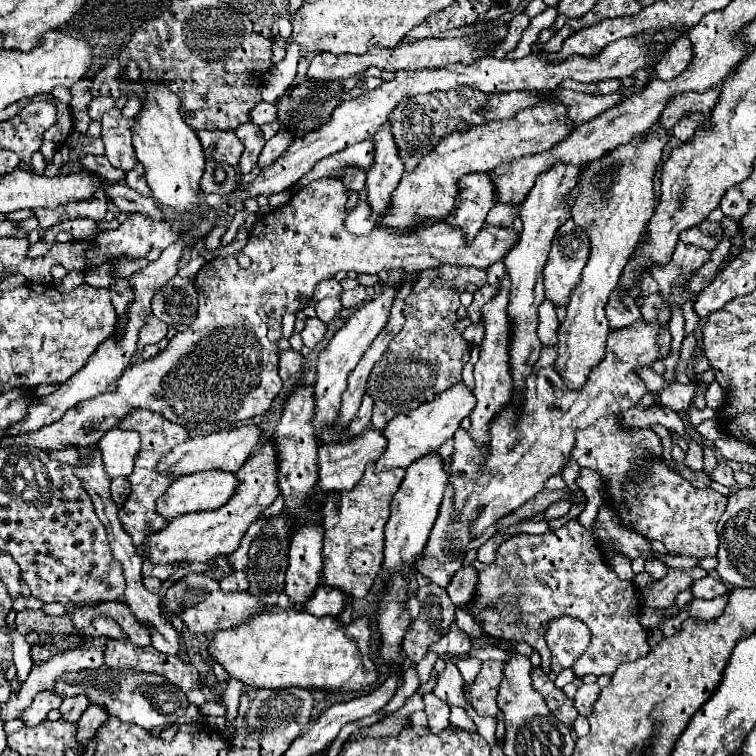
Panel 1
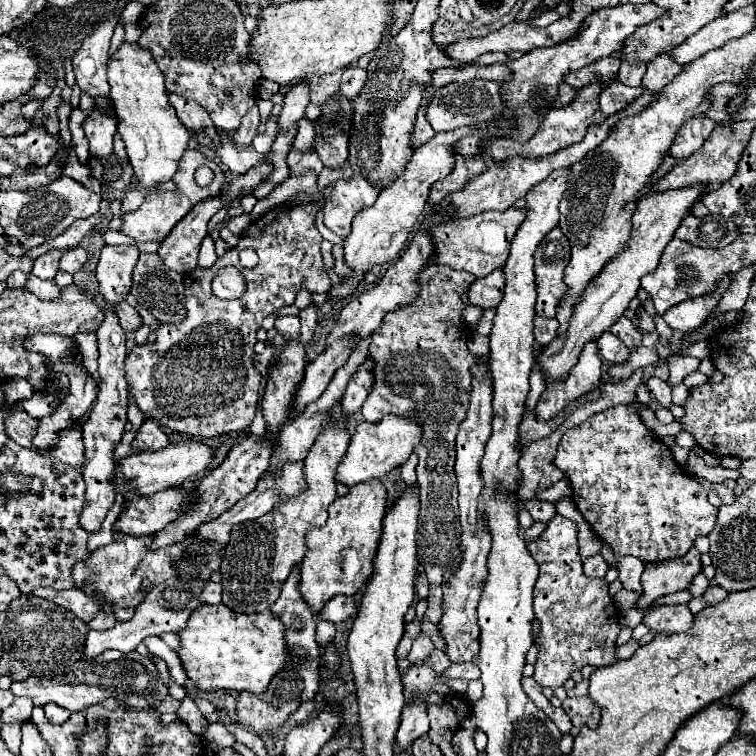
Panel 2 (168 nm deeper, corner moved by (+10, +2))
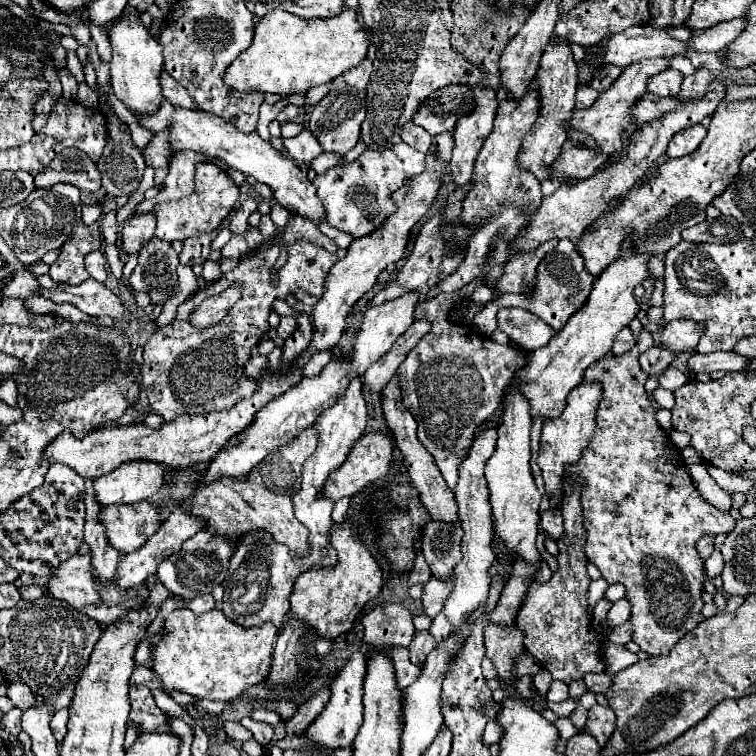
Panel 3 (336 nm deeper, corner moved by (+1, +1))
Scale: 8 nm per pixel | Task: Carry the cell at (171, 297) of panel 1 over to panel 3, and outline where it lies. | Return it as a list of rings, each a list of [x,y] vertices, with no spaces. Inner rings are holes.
[[[152,236],[150,244],[146,244],[138,256],[138,266],[130,276],[130,284],[136,290],[148,292],[152,304],[158,304],[160,300],[168,300],[176,288],[176,266],[178,254],[172,244]]]

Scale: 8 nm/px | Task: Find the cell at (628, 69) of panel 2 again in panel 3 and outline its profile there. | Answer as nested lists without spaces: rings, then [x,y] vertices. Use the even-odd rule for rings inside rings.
[[[676,56],[671,59],[670,67],[682,72],[684,76],[692,75],[696,69],[687,57]]]

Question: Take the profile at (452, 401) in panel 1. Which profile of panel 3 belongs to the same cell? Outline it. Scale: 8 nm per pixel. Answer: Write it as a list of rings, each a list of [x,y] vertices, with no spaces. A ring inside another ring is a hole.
[[[364,434],[362,438],[358,438],[354,442],[354,448],[350,448],[350,456],[346,458],[346,464],[342,464],[342,468],[336,468],[328,476],[326,484],[322,486],[322,496],[336,502],[336,500],[340,500],[344,496],[358,494],[364,486],[368,486],[374,480],[388,474],[390,460],[392,460],[392,440],[388,436],[384,436],[384,434]]]

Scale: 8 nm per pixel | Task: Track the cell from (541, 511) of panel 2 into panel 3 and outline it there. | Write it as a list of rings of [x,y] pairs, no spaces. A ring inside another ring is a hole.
[[[546,510],[540,514],[540,524],[542,528],[548,532],[548,536],[552,540],[560,540],[562,534],[564,534],[564,528],[562,528],[562,516],[558,510]]]

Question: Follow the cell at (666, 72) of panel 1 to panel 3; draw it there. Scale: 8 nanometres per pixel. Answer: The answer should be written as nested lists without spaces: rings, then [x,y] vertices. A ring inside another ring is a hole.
[[[668,68],[668,70],[664,70],[664,72],[660,72],[660,74],[656,74],[656,76],[650,78],[648,90],[654,92],[656,96],[660,96],[660,98],[676,96],[682,80],[684,80],[684,76],[682,76],[678,70]]]

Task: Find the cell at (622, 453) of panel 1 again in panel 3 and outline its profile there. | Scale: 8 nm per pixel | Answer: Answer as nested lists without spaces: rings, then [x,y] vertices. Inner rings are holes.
[[[644,330],[644,332],[640,334],[638,344],[636,344],[634,348],[630,348],[630,352],[624,352],[622,356],[602,358],[602,360],[594,362],[594,364],[584,372],[582,382],[598,382],[598,384],[602,384],[602,400],[600,400],[600,406],[598,406],[598,412],[596,412],[596,432],[594,432],[594,436],[592,436],[592,440],[590,440],[590,446],[588,446],[588,450],[582,454],[582,458],[578,460],[578,464],[574,464],[574,466],[568,468],[568,474],[578,474],[578,476],[582,476],[582,478],[588,482],[588,486],[582,490],[584,528],[586,528],[584,552],[586,552],[588,562],[592,562],[592,564],[602,572],[602,578],[604,578],[608,584],[624,584],[624,588],[626,588],[626,598],[630,600],[630,606],[632,606],[632,610],[630,610],[632,640],[640,646],[640,650],[644,650],[644,652],[650,654],[650,656],[666,656],[666,654],[672,650],[672,646],[674,646],[684,634],[688,634],[690,630],[694,630],[694,626],[698,626],[698,624],[704,620],[704,616],[702,616],[702,606],[704,606],[704,602],[702,602],[702,598],[700,598],[700,594],[702,594],[702,590],[704,590],[704,560],[702,560],[702,556],[700,556],[698,550],[696,550],[696,542],[698,542],[702,536],[706,536],[706,534],[728,534],[728,532],[732,532],[732,528],[734,528],[736,522],[734,522],[734,518],[732,518],[728,512],[722,512],[722,510],[718,510],[718,508],[714,508],[714,506],[710,506],[708,502],[702,500],[702,496],[698,494],[698,490],[696,490],[694,484],[692,484],[692,478],[690,478],[688,468],[686,468],[686,464],[684,464],[684,460],[682,460],[682,456],[680,456],[680,450],[670,442],[668,434],[658,426],[658,422],[656,422],[656,418],[654,418],[654,416],[656,416],[656,408],[652,406],[652,402],[650,402],[650,398],[648,398],[648,394],[646,394],[646,390],[644,390],[644,382],[648,380],[648,374],[644,374],[642,368],[640,368],[640,364],[638,364],[638,356],[640,356],[642,352],[646,352],[646,348],[650,348],[652,344],[654,344],[652,334]]]

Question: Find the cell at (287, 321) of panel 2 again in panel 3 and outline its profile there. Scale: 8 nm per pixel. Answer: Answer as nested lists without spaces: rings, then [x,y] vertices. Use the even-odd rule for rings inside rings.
[[[282,316],[280,324],[276,326],[276,332],[280,338],[288,338],[296,330],[296,320],[292,316]]]

